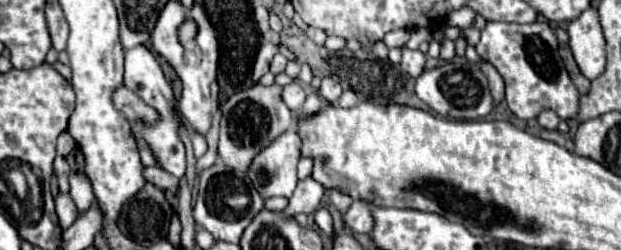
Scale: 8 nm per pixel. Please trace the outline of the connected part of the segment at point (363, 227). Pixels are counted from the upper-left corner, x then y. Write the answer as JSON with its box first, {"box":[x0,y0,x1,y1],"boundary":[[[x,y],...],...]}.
{"box":[344,201,374,233],"boundary":[[[354,201],[352,207],[346,213],[344,227],[350,233],[368,233],[372,229],[372,225],[374,225],[372,205],[366,203],[366,201]]]}

